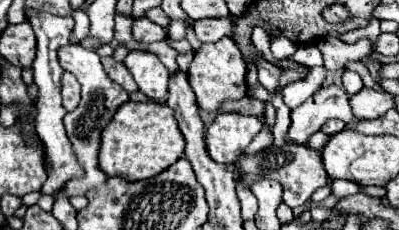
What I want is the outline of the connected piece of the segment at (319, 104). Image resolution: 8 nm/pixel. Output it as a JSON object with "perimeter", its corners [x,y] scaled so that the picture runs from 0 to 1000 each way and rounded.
{"perimeter":[[[805,378],[779,430],[739,465],[729,483],[729,552],[714,604],[764,630],[769,604],[799,570],[820,517],[855,517],[865,543],[895,535],[895,509],[880,491],[875,413],[860,378]]]}

